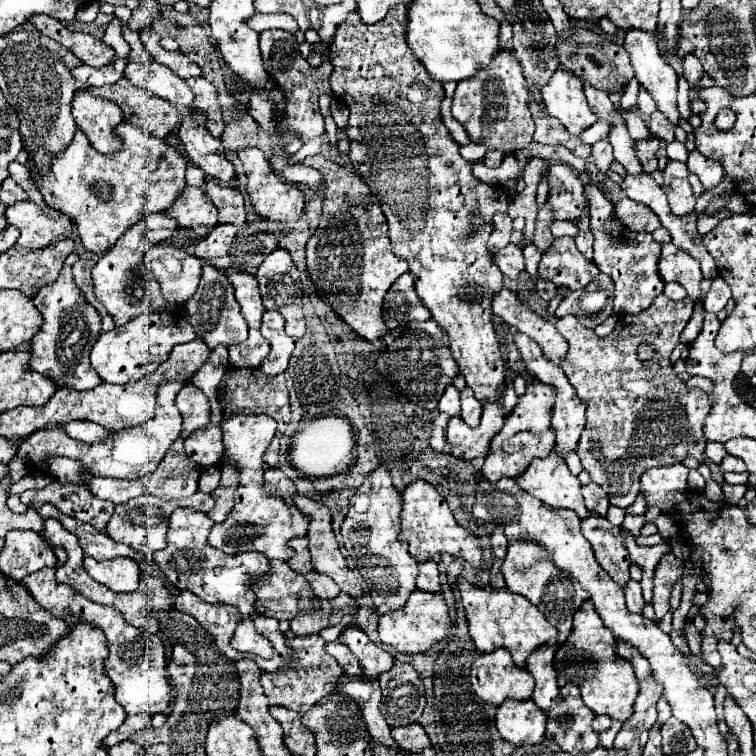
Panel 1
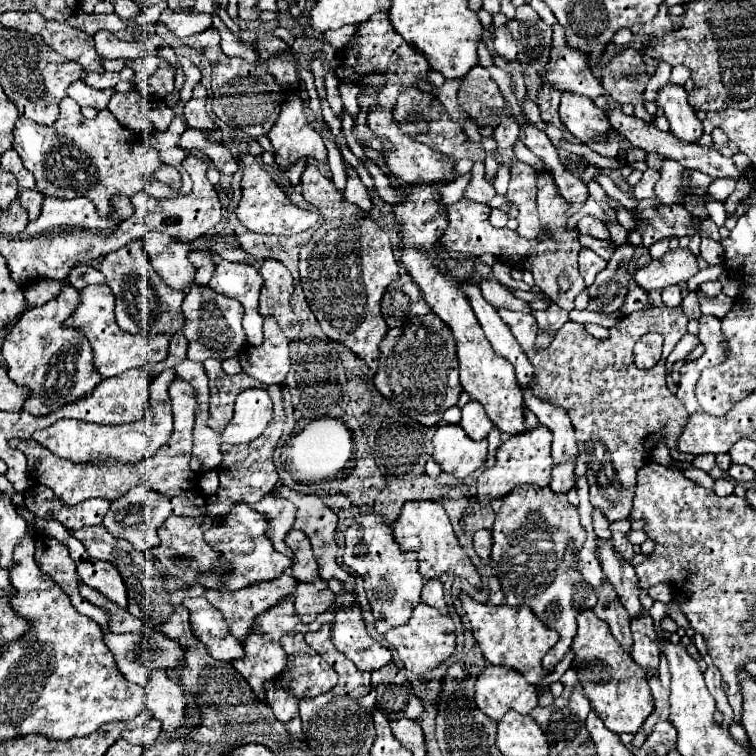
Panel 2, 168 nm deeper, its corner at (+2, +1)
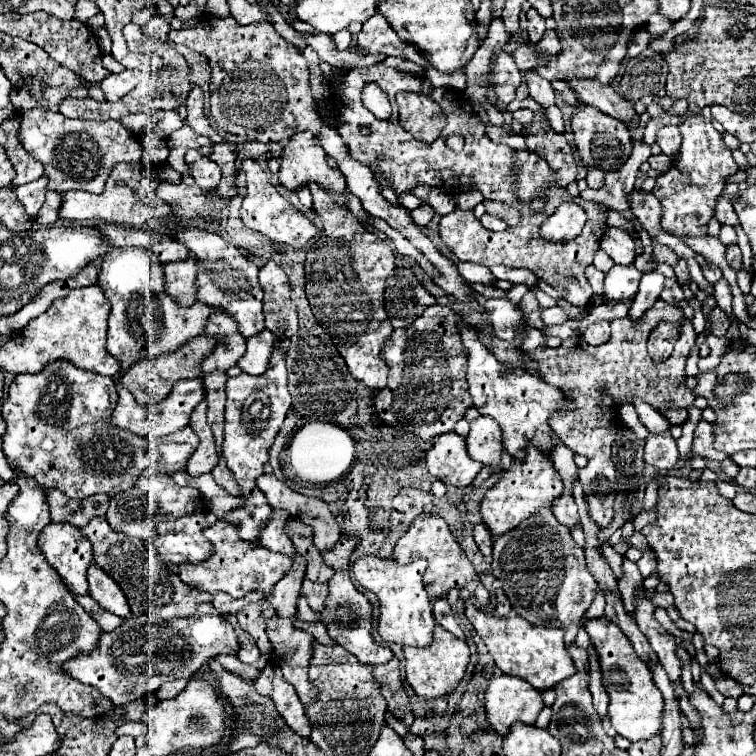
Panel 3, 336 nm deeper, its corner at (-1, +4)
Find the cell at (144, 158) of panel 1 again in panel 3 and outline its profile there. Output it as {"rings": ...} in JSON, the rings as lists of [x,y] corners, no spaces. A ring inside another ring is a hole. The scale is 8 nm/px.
{"rings":[[[36,108],[22,112],[20,124],[20,142],[24,150],[44,164],[44,174],[50,178],[48,188],[56,192],[86,190],[100,194],[118,162],[138,164],[144,156],[140,142],[128,136],[128,130],[118,120],[70,120],[60,112]]]}

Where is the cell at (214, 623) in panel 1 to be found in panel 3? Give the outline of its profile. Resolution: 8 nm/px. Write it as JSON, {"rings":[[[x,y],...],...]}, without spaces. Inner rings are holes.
{"rings":[[[200,604],[192,618],[168,618],[164,624],[154,614],[130,616],[114,632],[102,632],[94,652],[76,654],[64,662],[64,672],[82,684],[100,690],[114,706],[128,704],[164,682],[190,678],[204,662],[220,654],[236,655],[239,643],[234,629],[212,604]]]}

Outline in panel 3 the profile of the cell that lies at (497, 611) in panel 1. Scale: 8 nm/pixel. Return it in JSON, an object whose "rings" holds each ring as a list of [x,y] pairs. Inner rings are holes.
{"rings":[[[466,602],[466,618],[472,622],[478,636],[488,646],[496,666],[510,676],[518,676],[526,682],[530,682],[536,690],[550,690],[560,680],[570,678],[574,674],[574,662],[564,646],[564,630],[558,628],[544,628],[544,626],[532,626],[520,616],[508,616],[508,618],[496,618],[492,614],[480,612],[472,602]]]}

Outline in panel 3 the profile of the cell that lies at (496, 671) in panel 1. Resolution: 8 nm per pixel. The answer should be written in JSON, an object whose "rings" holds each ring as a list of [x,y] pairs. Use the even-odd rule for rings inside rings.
{"rings":[[[496,676],[486,690],[486,718],[494,732],[508,734],[514,722],[534,724],[544,708],[542,696],[526,680],[516,676]]]}

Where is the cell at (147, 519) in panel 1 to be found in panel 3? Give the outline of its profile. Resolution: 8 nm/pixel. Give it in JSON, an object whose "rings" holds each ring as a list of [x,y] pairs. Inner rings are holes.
{"rings":[[[142,472],[132,490],[122,494],[114,494],[110,498],[110,508],[106,512],[106,520],[114,532],[124,532],[128,536],[138,536],[144,542],[154,542],[158,538],[156,524],[164,520],[176,520],[180,516],[202,512],[204,502],[196,488],[182,488],[170,476],[160,472]]]}

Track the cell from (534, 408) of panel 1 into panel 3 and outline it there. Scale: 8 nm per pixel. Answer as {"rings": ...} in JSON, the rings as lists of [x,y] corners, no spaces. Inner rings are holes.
{"rings":[[[530,444],[526,448],[526,460],[524,462],[514,460],[510,470],[502,474],[500,482],[486,492],[480,506],[480,514],[490,534],[502,536],[514,526],[518,526],[520,522],[524,522],[530,514],[536,514],[540,508],[552,508],[554,500],[560,498],[562,494],[564,494],[564,486],[550,458]]]}

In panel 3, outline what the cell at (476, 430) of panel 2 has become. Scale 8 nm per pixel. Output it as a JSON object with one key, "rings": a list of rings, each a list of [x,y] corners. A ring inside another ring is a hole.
{"rings":[[[478,416],[470,424],[470,434],[466,438],[470,458],[478,460],[492,474],[502,472],[502,432],[494,418]]]}

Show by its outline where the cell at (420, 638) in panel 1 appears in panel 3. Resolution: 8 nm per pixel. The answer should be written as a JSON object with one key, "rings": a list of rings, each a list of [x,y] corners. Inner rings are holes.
{"rings":[[[440,624],[434,628],[434,642],[428,648],[404,648],[406,660],[406,680],[414,688],[416,696],[424,702],[434,698],[444,698],[454,692],[460,680],[466,674],[466,666],[470,664],[470,648],[464,640],[446,632]]]}

